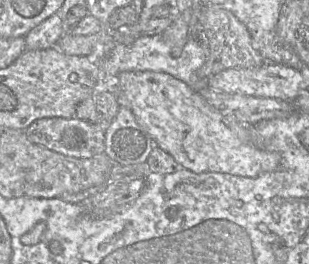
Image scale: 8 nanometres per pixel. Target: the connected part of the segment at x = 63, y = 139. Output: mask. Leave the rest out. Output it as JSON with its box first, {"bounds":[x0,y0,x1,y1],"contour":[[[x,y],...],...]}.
{"bounds":[25,117,104,158],"contour":[[[77,117],[40,118],[31,123],[25,134],[35,144],[74,158],[104,153],[104,128]]]}

